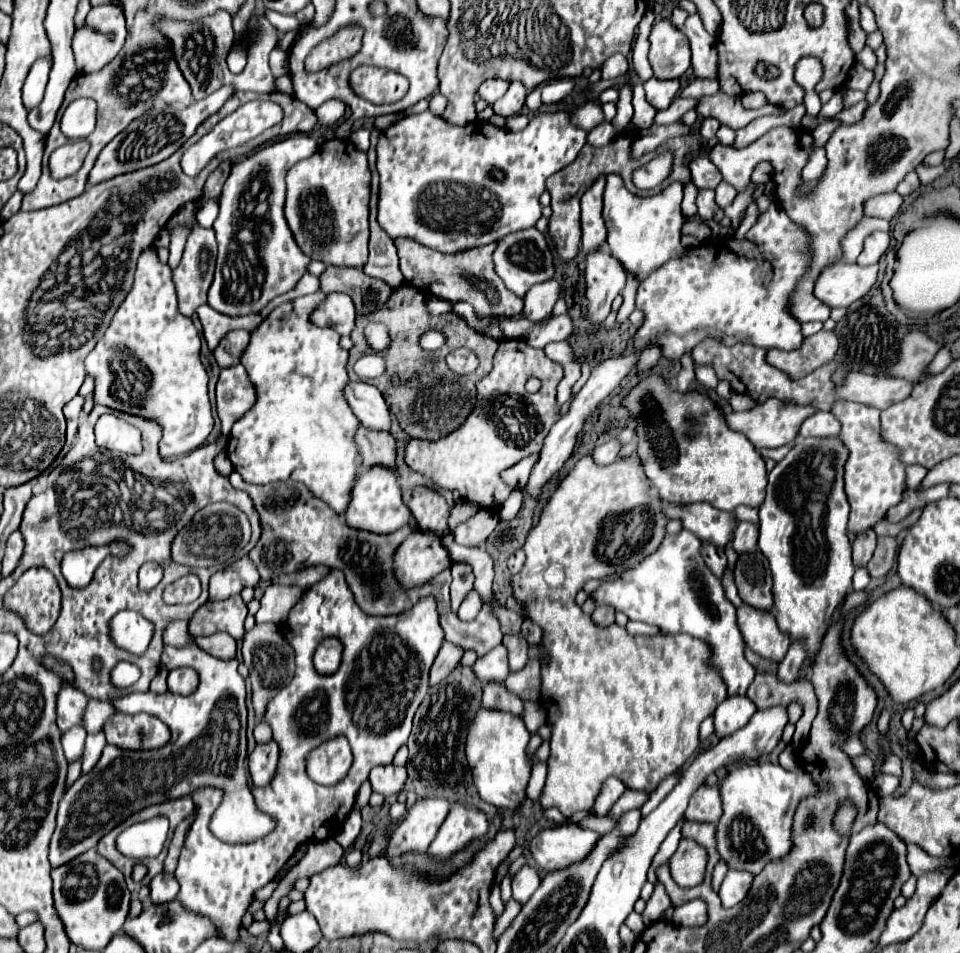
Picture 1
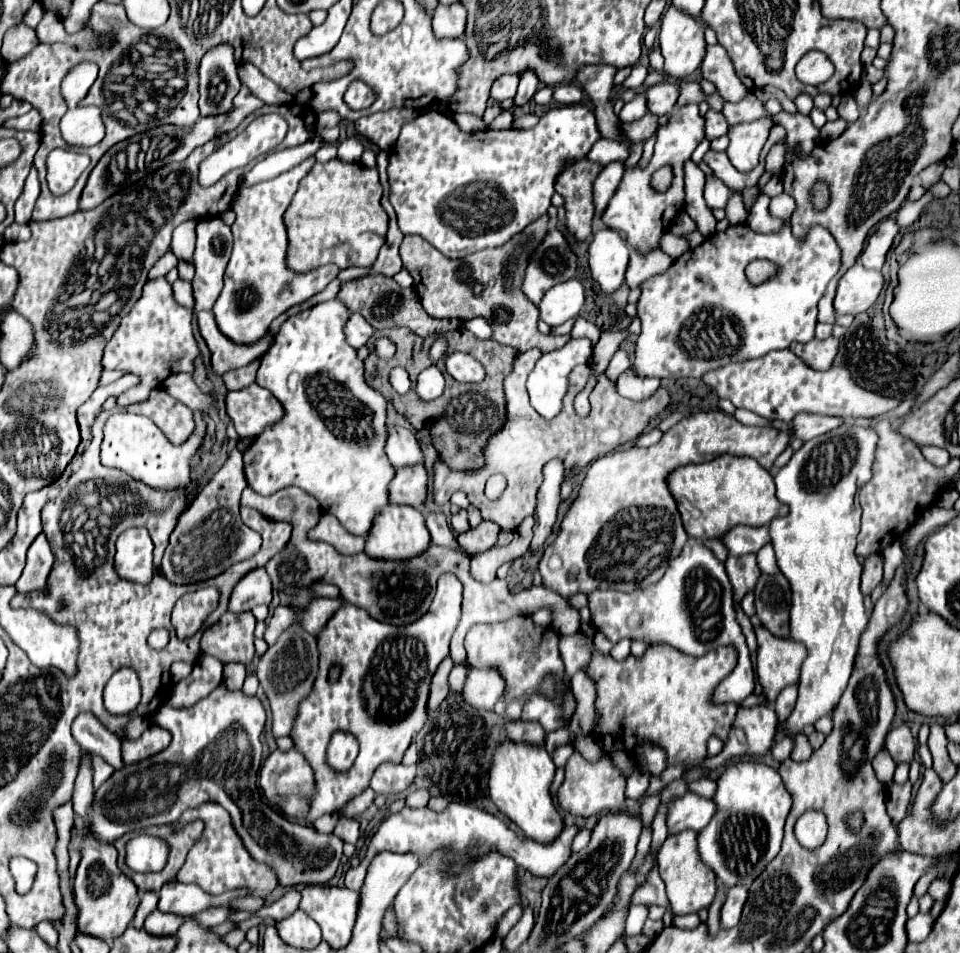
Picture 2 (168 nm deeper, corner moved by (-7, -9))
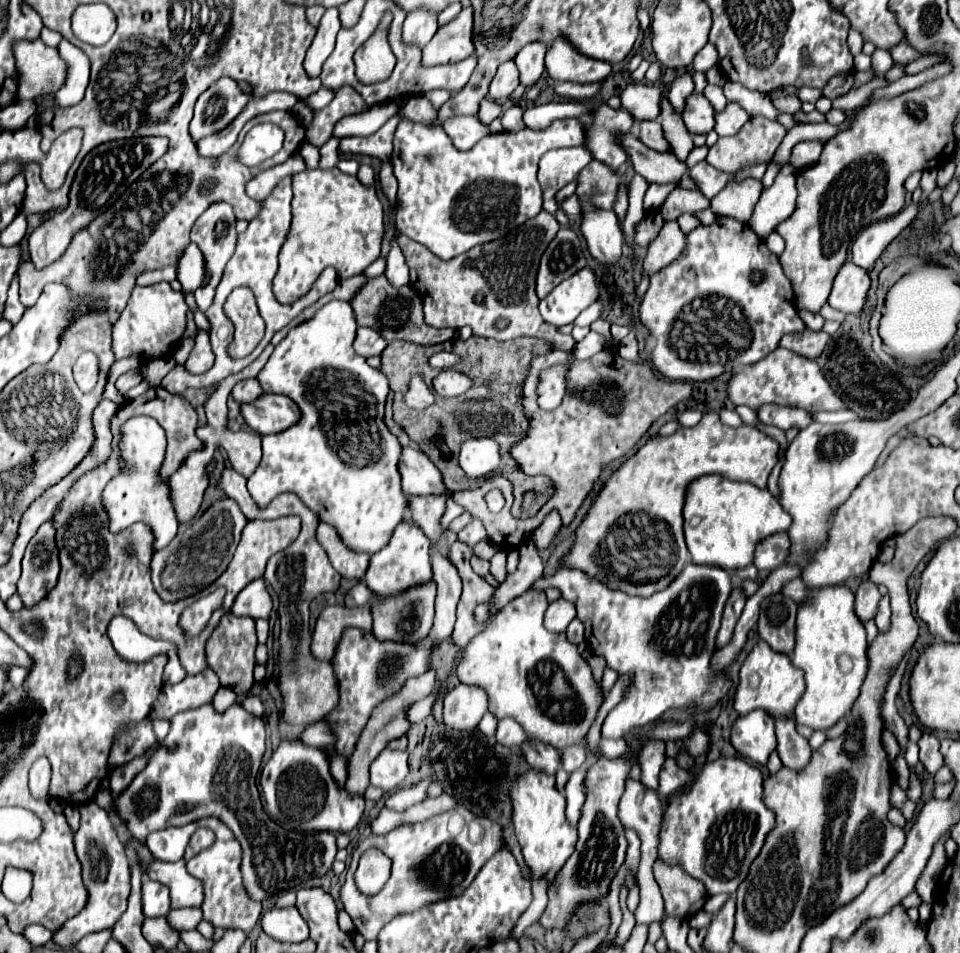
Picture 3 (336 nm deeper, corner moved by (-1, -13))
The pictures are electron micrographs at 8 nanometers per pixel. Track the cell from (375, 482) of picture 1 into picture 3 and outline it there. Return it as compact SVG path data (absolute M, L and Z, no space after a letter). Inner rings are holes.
M400 521L390 541L378 553L370 555L370 565L366 569L364 581L372 591L380 595L394 595L394 591L404 591L406 587L412 587L414 583L432 579L428 553L430 553L430 539L422 533L422 529L414 525L412 521Z

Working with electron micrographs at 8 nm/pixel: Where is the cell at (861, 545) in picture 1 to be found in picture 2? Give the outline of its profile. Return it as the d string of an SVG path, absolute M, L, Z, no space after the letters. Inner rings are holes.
M874 553L864 561L862 593L870 595L880 581L882 581L882 557L880 557L880 553Z

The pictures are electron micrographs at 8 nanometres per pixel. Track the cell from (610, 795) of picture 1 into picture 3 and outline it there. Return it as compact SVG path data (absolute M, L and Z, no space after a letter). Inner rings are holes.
M648 741L640 749L640 753L638 753L638 765L642 769L640 783L646 789L658 789L658 773L660 773L664 759L666 759L664 743L660 743L660 741Z

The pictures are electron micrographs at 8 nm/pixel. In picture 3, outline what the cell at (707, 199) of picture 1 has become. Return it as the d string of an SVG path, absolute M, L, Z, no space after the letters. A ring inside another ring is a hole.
M702 161L702 163L698 163L698 165L694 165L690 169L690 179L696 183L698 191L706 199L712 199L712 197L716 197L724 189L724 185L728 183L730 177L726 173L722 173L722 171L716 171L706 161Z

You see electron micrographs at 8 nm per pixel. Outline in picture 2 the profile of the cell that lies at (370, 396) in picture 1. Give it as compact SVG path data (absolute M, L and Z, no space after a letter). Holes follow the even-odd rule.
M388 427L388 435L390 439L386 443L386 455L396 469L424 463L424 453L420 449L420 443L410 429Z

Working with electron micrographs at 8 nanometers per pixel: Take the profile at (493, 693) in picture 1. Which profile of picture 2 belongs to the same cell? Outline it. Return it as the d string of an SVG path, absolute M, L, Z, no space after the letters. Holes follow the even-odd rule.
M510 721L510 723L506 723L506 731L508 731L508 739L512 739L512 741L532 743L532 745L544 747L546 733L542 735L540 723L534 723L534 721Z

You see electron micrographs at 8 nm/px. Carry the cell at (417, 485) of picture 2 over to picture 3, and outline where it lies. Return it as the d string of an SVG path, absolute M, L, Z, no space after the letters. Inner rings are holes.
M410 495L408 497L408 511L412 521L432 539L440 539L442 529L438 525L444 513L446 497L444 495Z

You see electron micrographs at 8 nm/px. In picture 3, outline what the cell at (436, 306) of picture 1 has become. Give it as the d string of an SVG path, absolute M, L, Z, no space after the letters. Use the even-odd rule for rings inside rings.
M384 275L368 279L350 299L350 305L356 315L356 323L370 327L378 331L386 341L392 339L402 339L402 341L414 341L420 345L436 345L444 343L454 337L454 329L434 329L426 325L424 313L422 313L422 299L420 295L410 287L392 287Z

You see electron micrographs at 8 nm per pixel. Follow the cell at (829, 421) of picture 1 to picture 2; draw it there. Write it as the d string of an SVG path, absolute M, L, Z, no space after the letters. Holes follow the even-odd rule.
M796 415L796 419L792 419L794 437L798 437L802 441L810 441L840 425L842 425L842 419L830 417L830 415Z

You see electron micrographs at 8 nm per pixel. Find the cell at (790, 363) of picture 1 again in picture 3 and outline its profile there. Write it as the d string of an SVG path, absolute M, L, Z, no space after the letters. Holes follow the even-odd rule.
M806 329L806 331L798 333L798 335L784 335L782 341L780 341L780 347L786 347L786 349L790 349L790 351L802 355L802 357L816 359L816 357L820 357L820 353L824 351L828 339L830 339L830 337L828 337L828 333L824 333L824 331L814 333L814 331Z

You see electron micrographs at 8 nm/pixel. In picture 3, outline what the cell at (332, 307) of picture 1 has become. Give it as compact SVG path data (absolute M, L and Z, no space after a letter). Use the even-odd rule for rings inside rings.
M358 327L356 339L354 339L354 349L356 349L358 355L362 355L362 357L380 355L384 347L386 347L386 341L374 329Z

